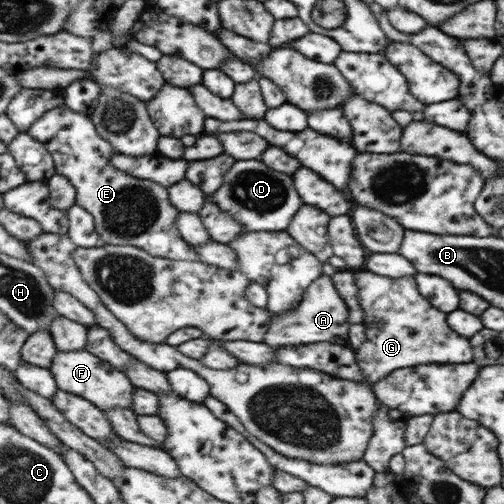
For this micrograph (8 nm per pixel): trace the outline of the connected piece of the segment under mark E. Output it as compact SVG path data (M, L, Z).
M62 104L45 112L27 132L30 137L44 144L46 151L50 151L54 160L55 174L66 177L72 183L76 192L75 204L92 215L97 233L106 245L134 245L155 257L201 261L192 245L188 244L177 231L175 221L179 211L170 203L167 188L114 169L110 165L110 158L117 154L116 150L98 135L90 115L74 112L68 105Z

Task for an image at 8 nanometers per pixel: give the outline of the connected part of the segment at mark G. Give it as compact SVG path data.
M359 269L356 273L356 285L358 300L364 311L362 323L365 326L365 340L354 351L365 382L374 385L394 370L419 364L466 364L473 360L470 342L450 330L450 326L446 324L446 314L436 310L434 305L419 293L416 280L412 276L390 278Z

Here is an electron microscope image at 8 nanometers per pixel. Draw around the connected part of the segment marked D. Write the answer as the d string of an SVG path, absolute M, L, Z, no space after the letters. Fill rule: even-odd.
M258 160L234 162L222 186L207 196L207 202L217 205L224 213L230 213L244 231L284 231L304 204L290 175L272 170Z

